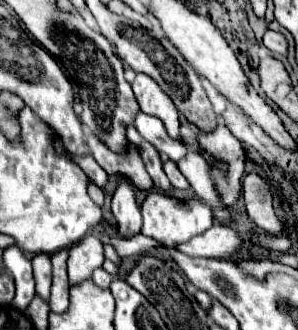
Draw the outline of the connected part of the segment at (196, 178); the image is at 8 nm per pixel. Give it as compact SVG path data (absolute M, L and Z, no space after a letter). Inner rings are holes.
M187 152L187 156L177 162L177 168L187 178L193 192L201 200L205 200L205 204L209 204L213 208L215 218L219 218L221 222L229 222L231 210L225 210L225 206L221 206L221 202L217 202L217 192L213 190L213 182L209 182L209 168L207 168L207 162L203 160L203 156L197 152Z

